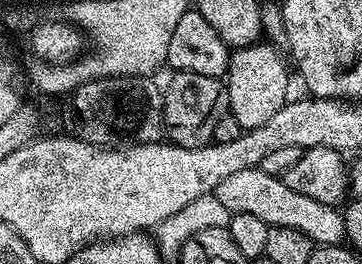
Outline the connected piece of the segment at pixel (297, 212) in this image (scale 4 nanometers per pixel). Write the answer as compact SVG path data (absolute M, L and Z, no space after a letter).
M261 166L240 169L238 173L232 173L232 177L224 177L224 181L220 181L212 193L220 201L220 205L224 205L224 209L231 213L252 213L252 217L260 217L260 221L264 221L269 227L300 229L300 233L304 233L304 237L308 237L315 245L336 247L345 240L346 230L338 207L312 201L312 197L304 197L304 193L288 189L282 178L264 173Z

